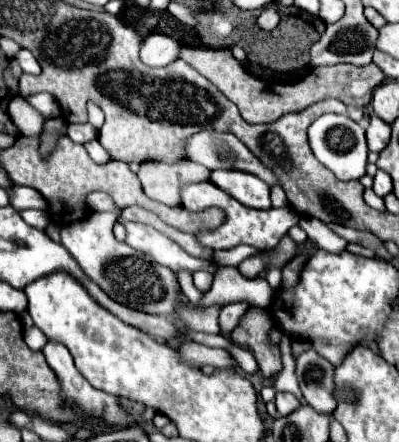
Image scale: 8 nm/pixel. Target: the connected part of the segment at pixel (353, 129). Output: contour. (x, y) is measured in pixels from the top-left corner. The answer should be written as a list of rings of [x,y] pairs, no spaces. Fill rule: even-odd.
[[[327,113],[321,115],[311,127],[309,127],[309,143],[313,155],[323,163],[333,175],[341,181],[351,181],[351,179],[361,179],[365,175],[365,165],[367,165],[367,141],[365,141],[365,131],[359,123],[349,119],[347,115],[335,115]]]

